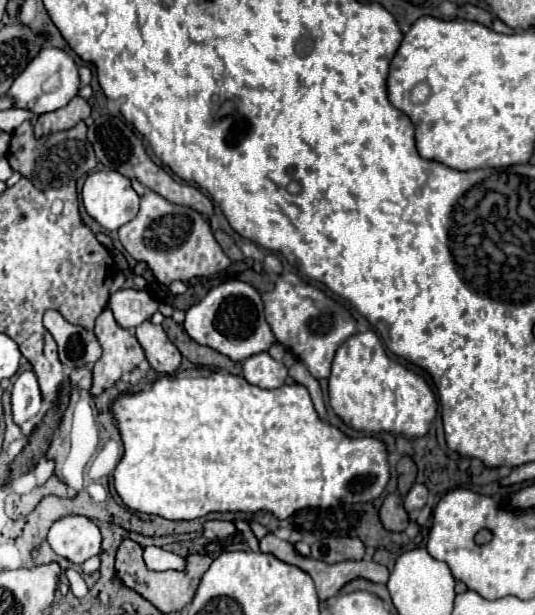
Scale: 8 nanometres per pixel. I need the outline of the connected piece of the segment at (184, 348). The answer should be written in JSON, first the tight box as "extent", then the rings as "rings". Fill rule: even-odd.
{"extent":[162,318,236,370],"rings":[[[166,318],[162,322],[164,332],[168,334],[168,338],[176,344],[176,348],[182,352],[182,356],[186,356],[190,362],[200,364],[200,366],[214,366],[214,368],[224,368],[224,370],[232,370],[236,366],[236,362],[228,360],[228,356],[212,350],[212,348],[204,348],[200,344],[196,344],[186,332],[182,324],[176,324],[172,318]]]}

